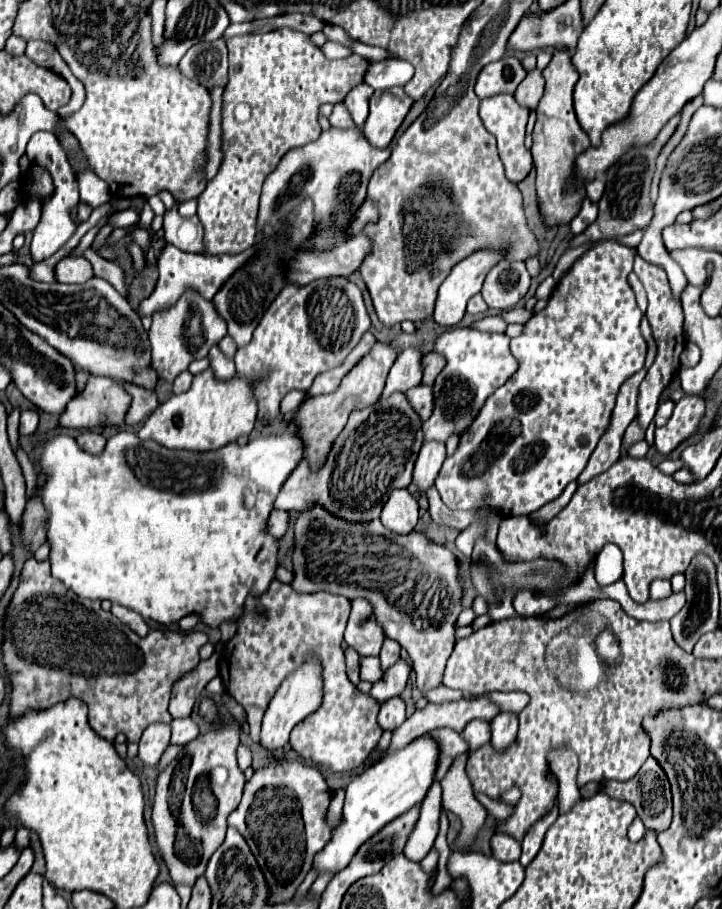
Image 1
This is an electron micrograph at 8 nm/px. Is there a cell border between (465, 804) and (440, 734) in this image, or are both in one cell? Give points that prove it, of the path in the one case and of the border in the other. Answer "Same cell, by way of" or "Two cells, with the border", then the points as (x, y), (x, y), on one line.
Two cells, with the border (440, 782), (449, 773), (449, 770), (451, 770), (451, 768), (453, 767), (455, 760), (457, 760), (459, 756), (463, 756), (463, 754), (467, 755)

